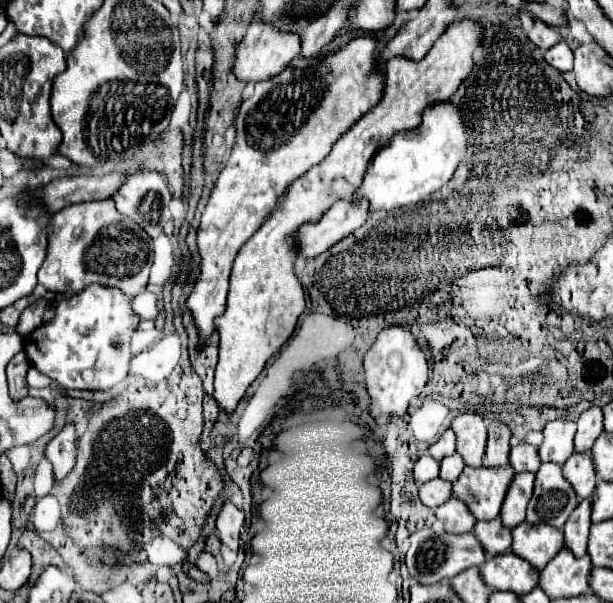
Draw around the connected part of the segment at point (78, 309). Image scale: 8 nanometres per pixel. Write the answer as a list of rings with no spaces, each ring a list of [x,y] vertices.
[[[89,285],[81,293],[55,307],[55,319],[43,323],[23,339],[29,363],[67,389],[109,391],[127,377],[131,349],[129,339],[141,319],[131,309],[131,297],[119,289]]]

